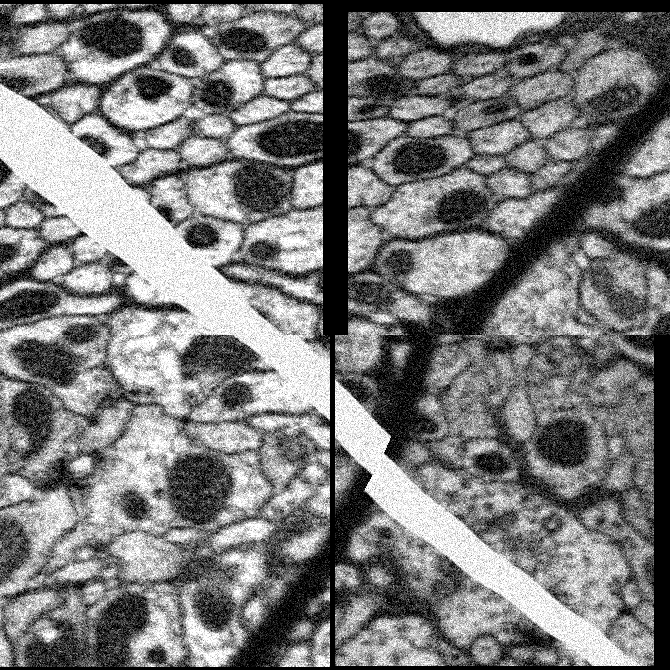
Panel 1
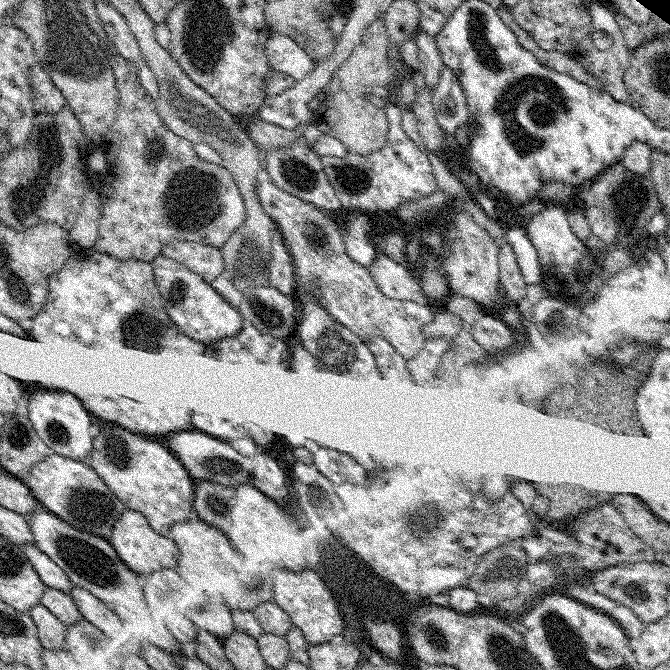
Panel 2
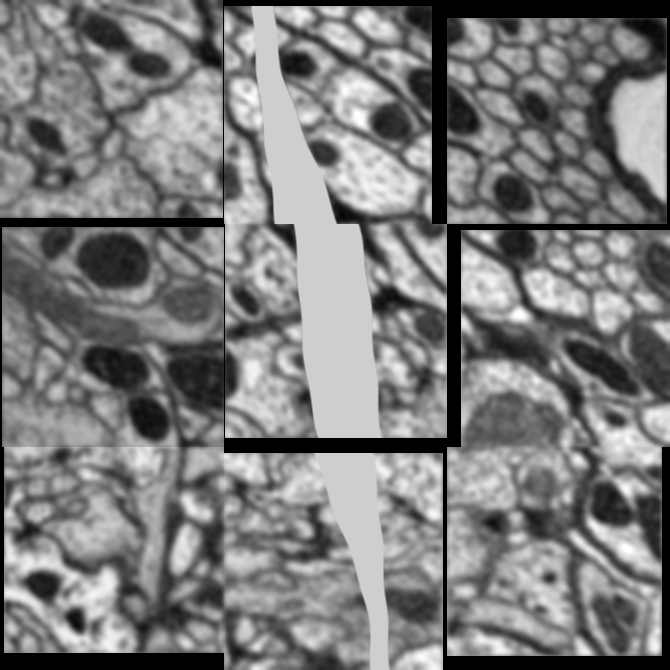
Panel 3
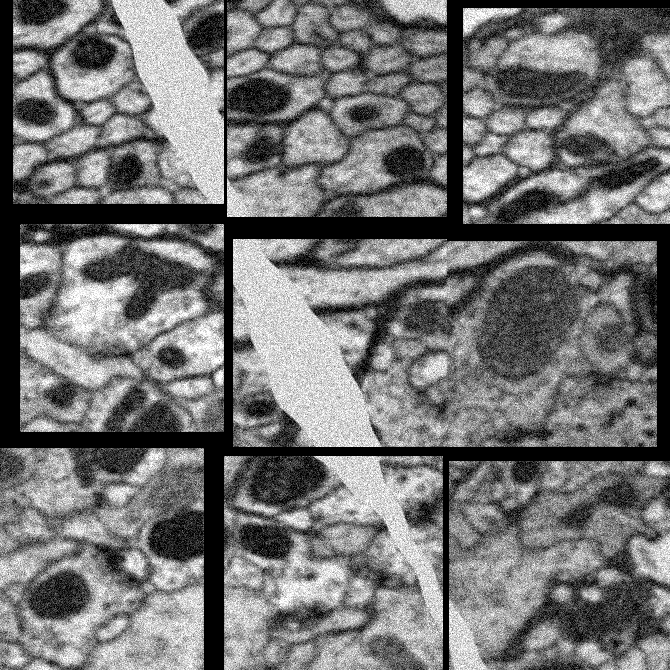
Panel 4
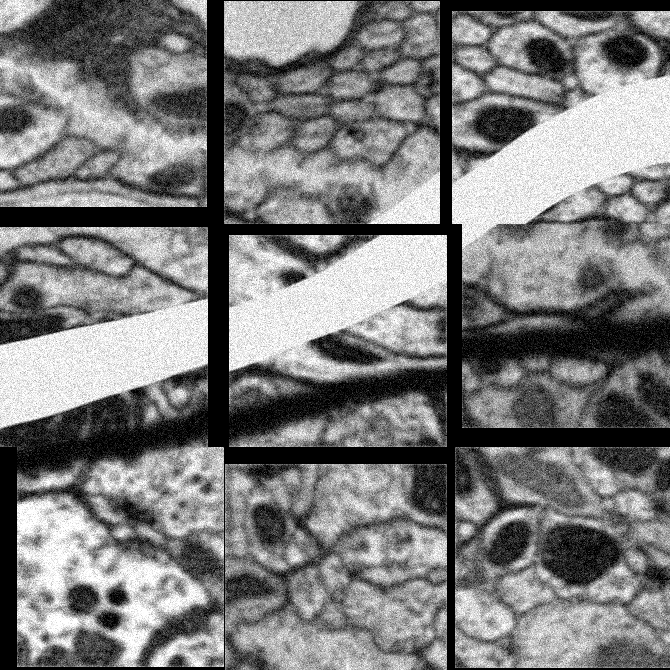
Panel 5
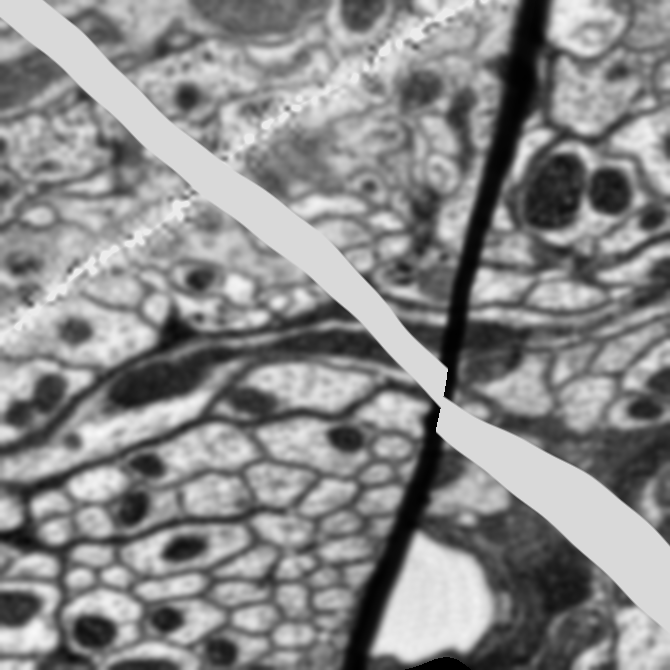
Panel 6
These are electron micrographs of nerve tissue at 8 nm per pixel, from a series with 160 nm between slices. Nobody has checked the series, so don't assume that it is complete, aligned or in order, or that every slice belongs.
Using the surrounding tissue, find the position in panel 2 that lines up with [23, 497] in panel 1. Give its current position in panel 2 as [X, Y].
[61, 104]

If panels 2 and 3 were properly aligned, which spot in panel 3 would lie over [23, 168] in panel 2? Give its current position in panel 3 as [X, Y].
[58, 95]

